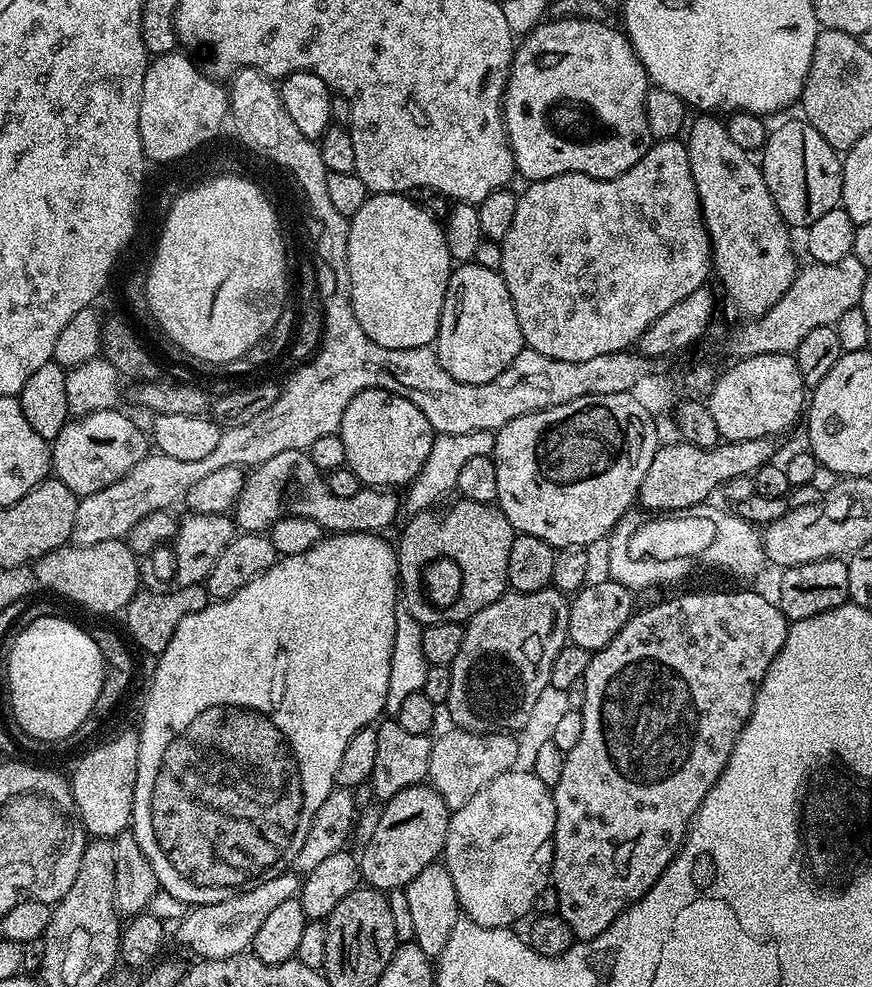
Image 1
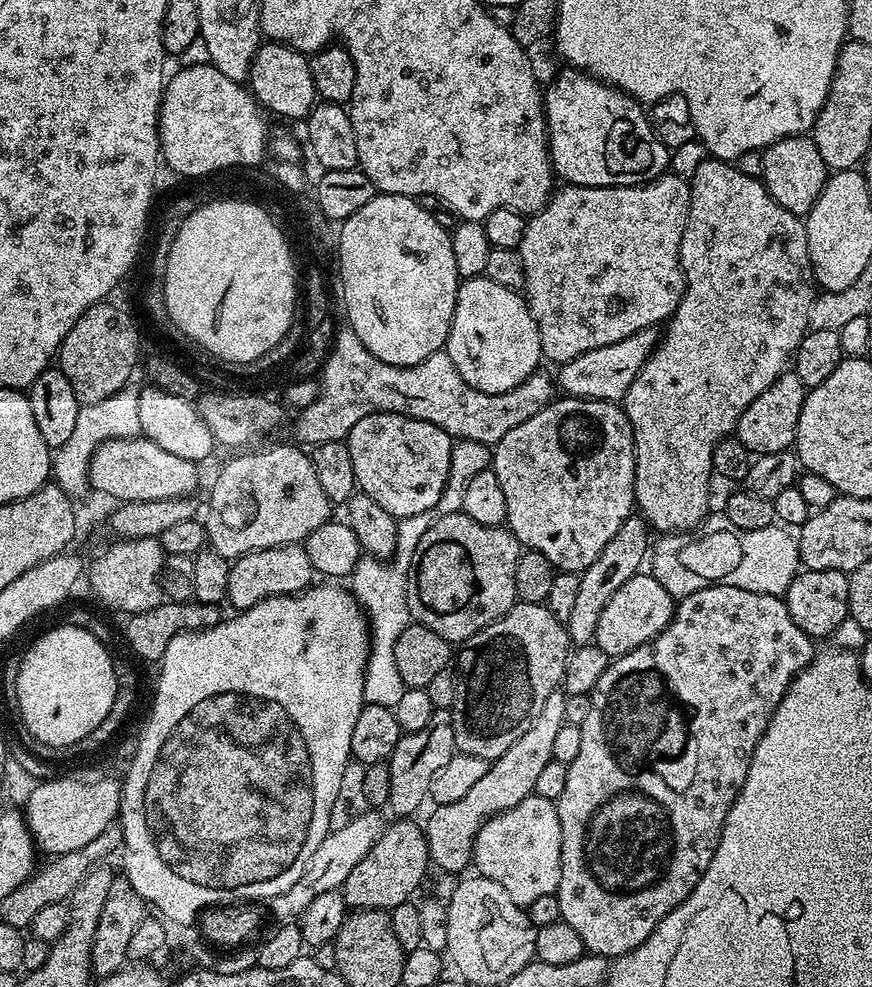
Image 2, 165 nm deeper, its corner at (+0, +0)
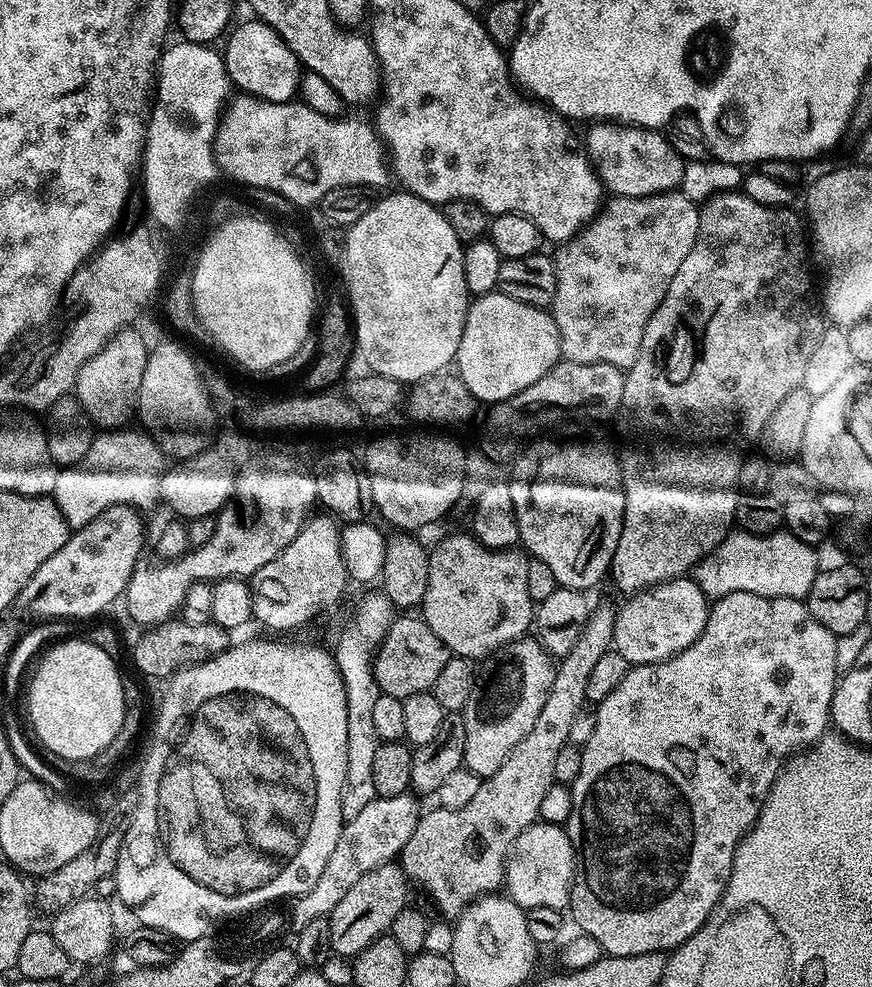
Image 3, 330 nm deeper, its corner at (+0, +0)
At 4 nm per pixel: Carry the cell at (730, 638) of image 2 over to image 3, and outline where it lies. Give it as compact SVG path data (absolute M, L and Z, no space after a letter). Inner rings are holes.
M735 592L725 596L717 596L711 601L708 609L708 621L702 630L702 634L686 650L682 650L678 655L672 656L668 660L663 660L657 664L638 664L629 667L626 678L618 682L618 687L602 703L595 705L594 715L594 734L590 734L590 742L582 746L582 770L578 770L578 778L570 785L572 789L572 809L570 818L566 825L566 831L572 849L576 855L576 875L572 878L572 899L570 901L570 916L576 919L576 924L583 935L594 938L594 942L600 944L601 949L610 956L633 956L634 954L650 954L651 952L671 953L672 949L686 942L692 937L699 928L708 922L708 915L716 909L716 903L722 898L722 894L728 885L730 870L734 862L734 854L737 846L740 845L740 839L752 829L752 824L758 818L760 808L764 805L764 800L768 796L768 791L772 788L772 783L776 781L776 775L784 767L786 761L793 754L813 745L830 726L830 713L832 710L832 695L836 693L838 683L838 671L836 672L836 644L837 637L833 636L830 630L817 623L809 614L804 600L791 600L790 598L770 598L769 596L759 596L749 592Z

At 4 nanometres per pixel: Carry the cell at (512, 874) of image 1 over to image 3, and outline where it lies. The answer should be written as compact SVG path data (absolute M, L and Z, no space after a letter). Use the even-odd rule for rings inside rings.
M537 822L522 830L512 844L504 866L507 895L525 910L542 906L567 909L572 899L572 878L575 875L576 855L567 831L559 824Z

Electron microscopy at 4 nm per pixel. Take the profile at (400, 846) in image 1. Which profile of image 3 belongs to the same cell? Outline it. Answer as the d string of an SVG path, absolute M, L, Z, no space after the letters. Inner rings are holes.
M389 862L370 870L370 874L362 874L354 887L348 891L334 906L331 916L327 917L330 926L330 942L333 953L337 956L354 958L370 942L374 942L379 936L385 935L391 929L394 918L409 903L408 887L410 881L399 863Z

